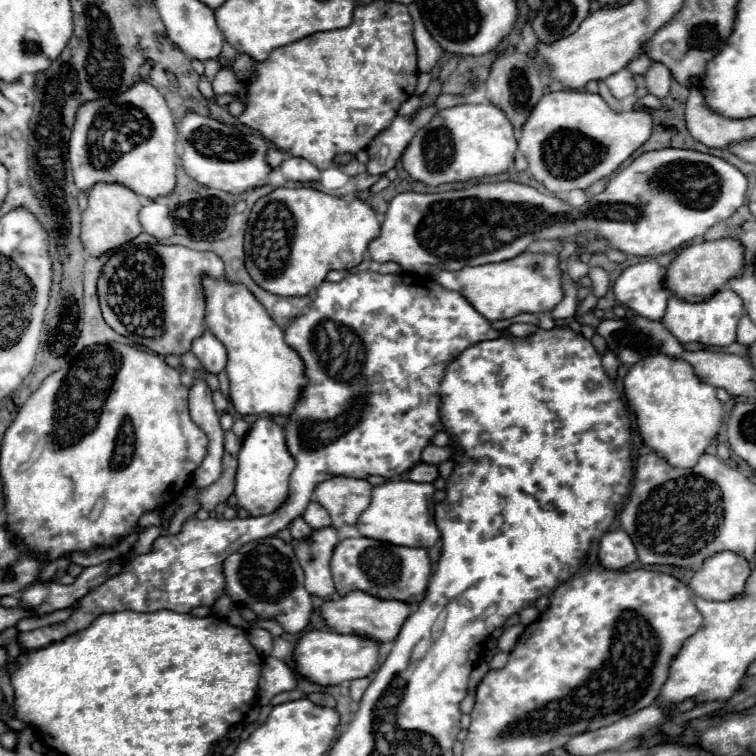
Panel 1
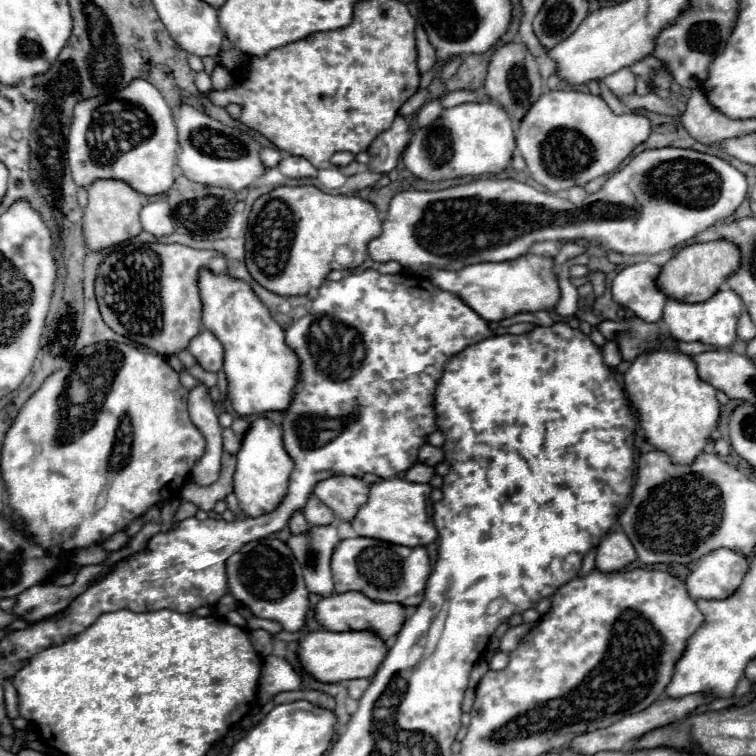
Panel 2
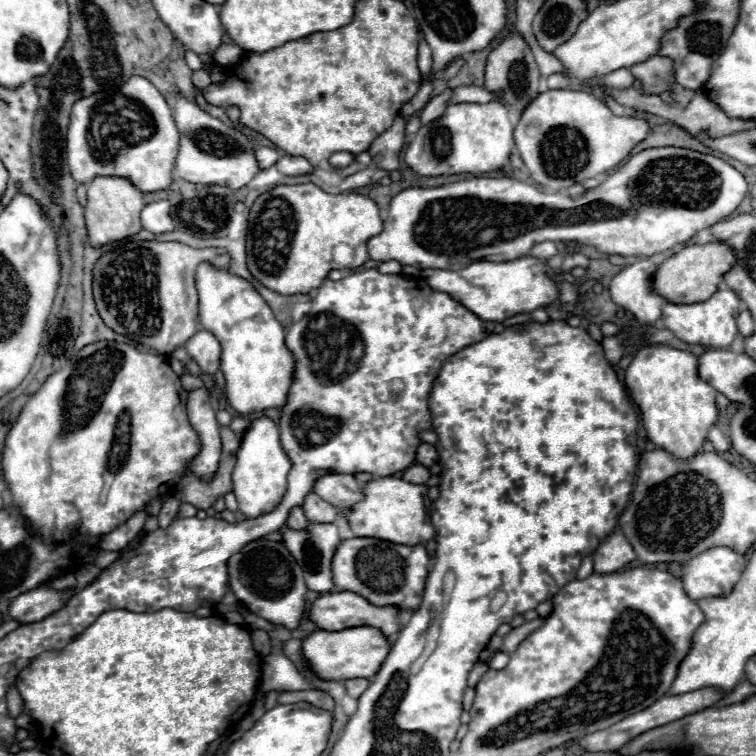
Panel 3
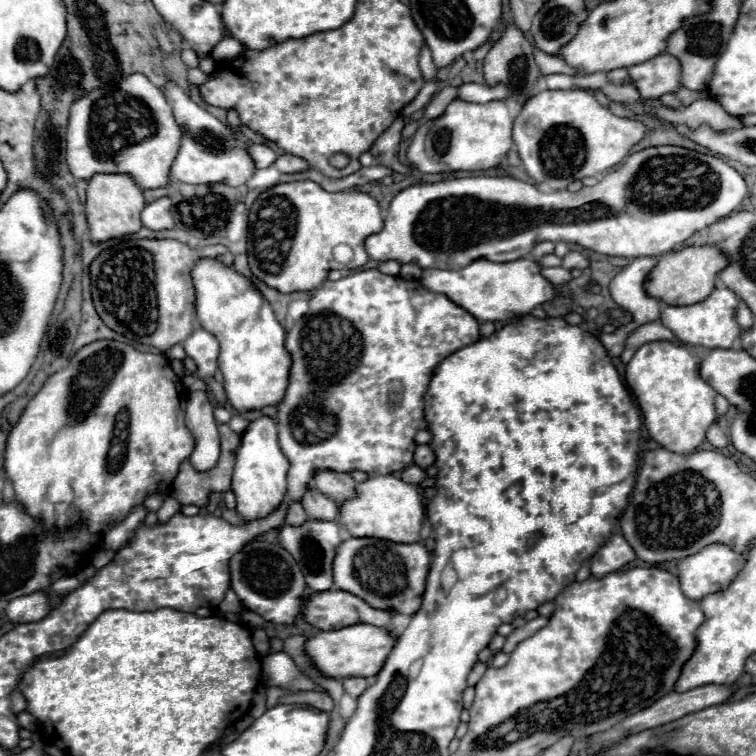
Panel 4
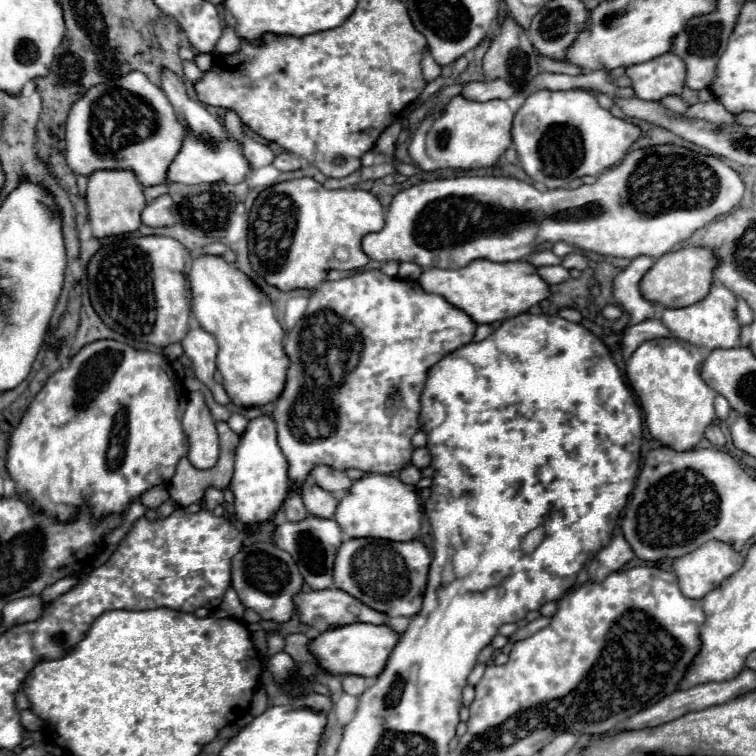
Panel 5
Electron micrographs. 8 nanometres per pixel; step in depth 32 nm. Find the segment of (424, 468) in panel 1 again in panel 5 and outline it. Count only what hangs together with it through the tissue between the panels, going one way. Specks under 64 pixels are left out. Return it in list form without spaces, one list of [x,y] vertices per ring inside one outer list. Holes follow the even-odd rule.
[[[406,466],[402,472],[400,472],[400,480],[404,482],[404,484],[418,484],[420,480],[422,480],[422,472],[420,472],[420,468],[416,468],[416,466]]]

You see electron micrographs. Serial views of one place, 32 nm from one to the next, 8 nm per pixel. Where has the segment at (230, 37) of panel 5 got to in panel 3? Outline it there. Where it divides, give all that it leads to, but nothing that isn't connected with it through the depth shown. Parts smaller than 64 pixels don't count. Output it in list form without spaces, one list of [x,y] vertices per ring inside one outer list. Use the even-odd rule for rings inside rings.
[[[222,44],[216,54],[214,54],[214,60],[218,66],[222,68],[232,68],[234,64],[238,64],[238,60],[244,56],[244,52],[236,46],[236,44]]]

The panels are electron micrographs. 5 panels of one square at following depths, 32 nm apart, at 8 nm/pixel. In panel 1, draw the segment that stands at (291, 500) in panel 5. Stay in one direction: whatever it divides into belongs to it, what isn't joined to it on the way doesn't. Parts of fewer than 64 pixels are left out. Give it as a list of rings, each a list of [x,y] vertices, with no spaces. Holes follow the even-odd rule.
[[[296,518],[296,520],[292,520],[292,524],[290,524],[290,532],[292,532],[292,538],[294,538],[296,542],[300,542],[300,540],[306,540],[306,538],[312,534],[312,528],[310,528],[302,518]]]

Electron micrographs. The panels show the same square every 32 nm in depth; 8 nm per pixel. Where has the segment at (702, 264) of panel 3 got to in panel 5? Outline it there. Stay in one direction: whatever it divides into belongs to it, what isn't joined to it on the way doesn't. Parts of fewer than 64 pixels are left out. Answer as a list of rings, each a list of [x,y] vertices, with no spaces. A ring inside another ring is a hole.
[[[700,246],[698,248],[682,248],[678,252],[670,252],[670,254],[664,254],[662,258],[658,258],[656,264],[642,278],[640,288],[642,288],[644,298],[648,298],[656,304],[662,304],[668,308],[682,308],[688,304],[696,304],[696,300],[704,300],[704,296],[708,296],[712,282],[714,282],[714,276],[712,276],[714,270],[716,270],[716,256],[712,256],[712,252],[708,252],[708,248],[700,248]]]

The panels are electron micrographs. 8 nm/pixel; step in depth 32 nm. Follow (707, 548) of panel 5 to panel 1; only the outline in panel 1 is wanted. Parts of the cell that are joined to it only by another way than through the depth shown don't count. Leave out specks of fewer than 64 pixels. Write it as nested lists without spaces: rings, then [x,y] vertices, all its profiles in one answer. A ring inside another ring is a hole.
[[[720,552],[704,562],[704,568],[690,580],[690,588],[696,596],[706,600],[732,600],[744,594],[750,572],[752,568],[742,556]]]

